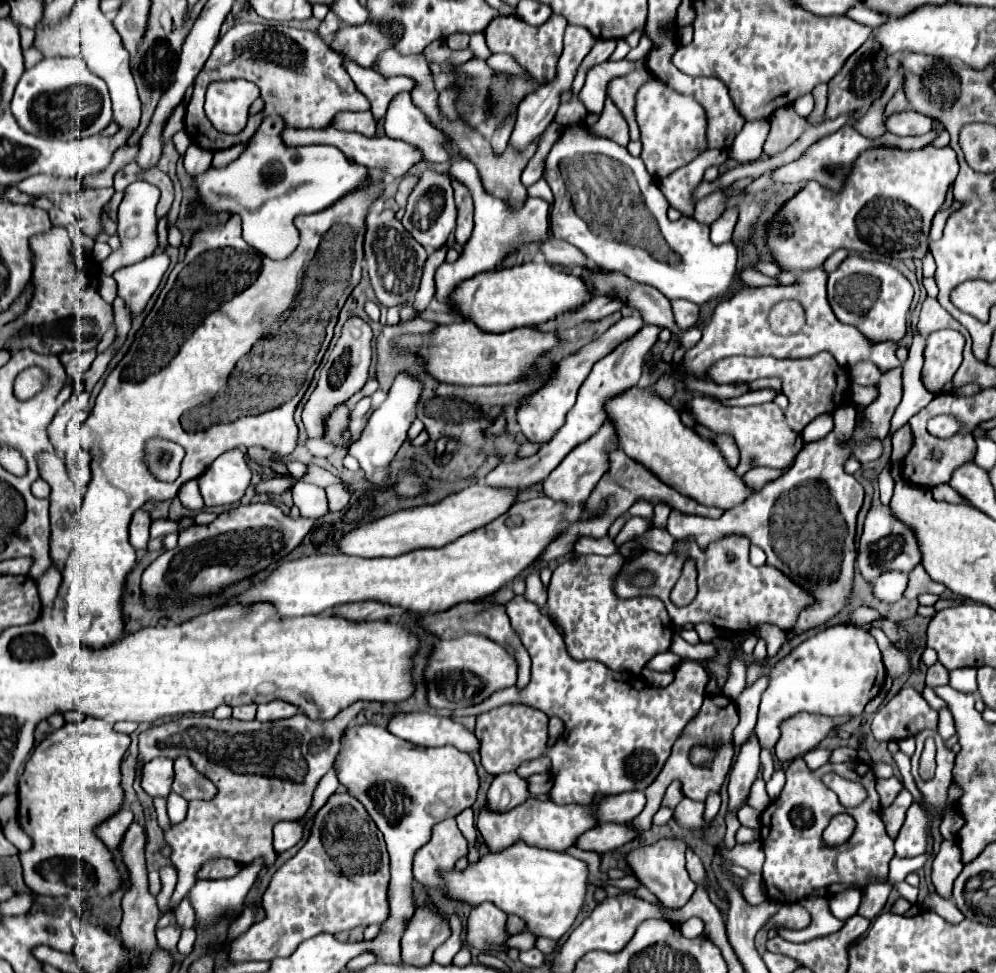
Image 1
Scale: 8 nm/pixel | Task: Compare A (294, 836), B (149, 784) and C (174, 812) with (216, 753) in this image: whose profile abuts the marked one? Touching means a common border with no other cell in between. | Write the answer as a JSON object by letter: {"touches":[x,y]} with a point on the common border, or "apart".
{"A":{"touches":[274,826]},"B":{"touches":[158,758]},"C":{"touches":[184,816]}}

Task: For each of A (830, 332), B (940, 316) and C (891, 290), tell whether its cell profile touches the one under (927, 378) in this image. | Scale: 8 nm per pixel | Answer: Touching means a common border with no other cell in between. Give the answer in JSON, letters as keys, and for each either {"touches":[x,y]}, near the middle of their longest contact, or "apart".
{"A":"apart","B":{"touches":[940,329]},"C":"apart"}

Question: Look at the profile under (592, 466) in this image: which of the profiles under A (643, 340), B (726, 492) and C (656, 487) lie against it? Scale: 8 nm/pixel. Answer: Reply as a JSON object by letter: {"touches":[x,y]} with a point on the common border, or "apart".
{"A":{"touches":[573,450]},"B":{"touches":[614,431]},"C":{"touches":[602,475]}}

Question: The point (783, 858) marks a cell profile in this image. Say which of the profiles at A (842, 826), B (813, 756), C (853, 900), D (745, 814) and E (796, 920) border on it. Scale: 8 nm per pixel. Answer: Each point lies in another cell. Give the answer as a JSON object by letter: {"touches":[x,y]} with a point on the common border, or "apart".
{"A":{"touches":[828,824]},"B":{"touches":[811,769]},"C":{"touches":[845,890]},"D":{"touches":[759,819]},"E":{"touches":[789,903]}}

